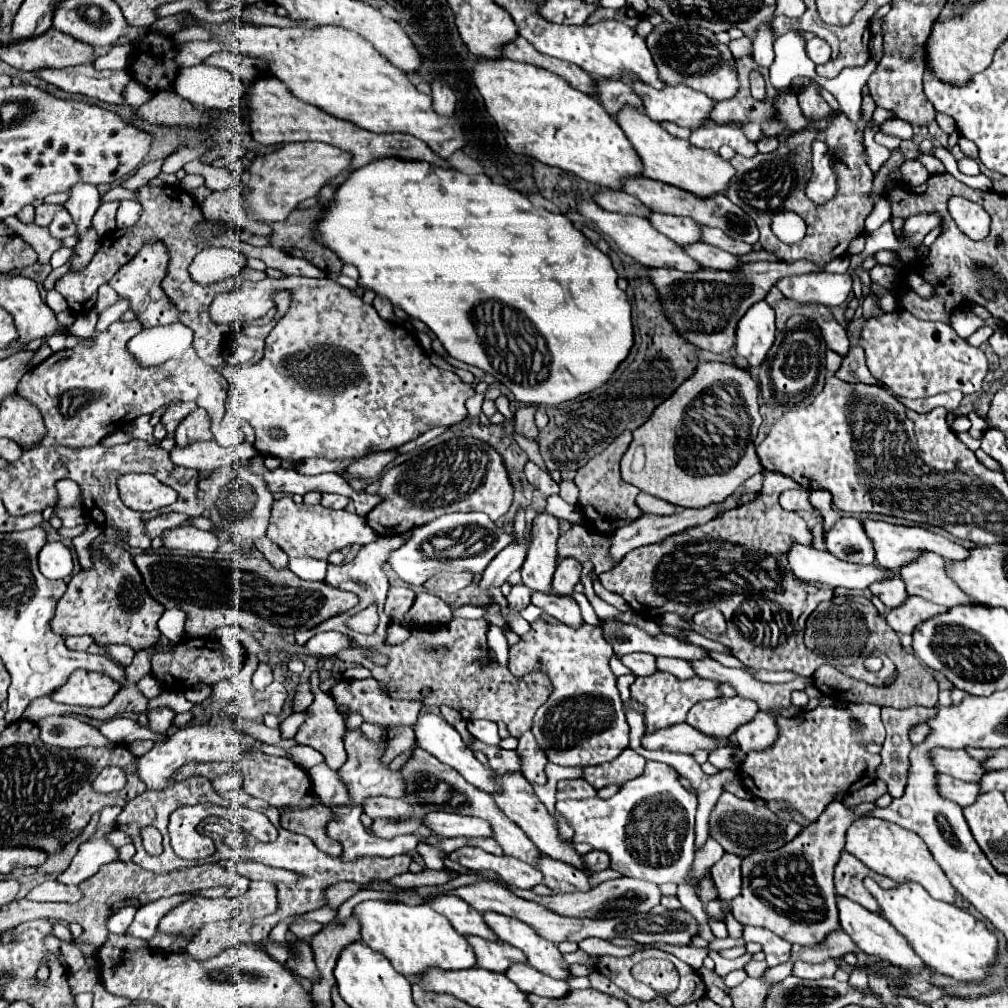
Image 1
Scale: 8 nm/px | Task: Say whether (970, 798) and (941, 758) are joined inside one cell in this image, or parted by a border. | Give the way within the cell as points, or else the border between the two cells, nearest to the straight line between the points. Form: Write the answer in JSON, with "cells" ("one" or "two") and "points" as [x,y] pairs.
{"cells":"two","points":[[939,774],[947,774],[953,776],[954,778],[957,778],[958,780],[964,780],[964,782],[979,783]]}

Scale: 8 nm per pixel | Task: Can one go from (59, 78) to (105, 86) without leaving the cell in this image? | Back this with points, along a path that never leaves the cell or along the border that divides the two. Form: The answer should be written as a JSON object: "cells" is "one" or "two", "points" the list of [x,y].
{"cells":"one","points":[[73,88],[99,85]]}

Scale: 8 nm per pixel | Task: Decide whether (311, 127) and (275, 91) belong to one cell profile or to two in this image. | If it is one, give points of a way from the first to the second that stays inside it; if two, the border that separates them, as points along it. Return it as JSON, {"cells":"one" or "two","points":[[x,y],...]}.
{"cells":"one","points":[[282,95]]}

